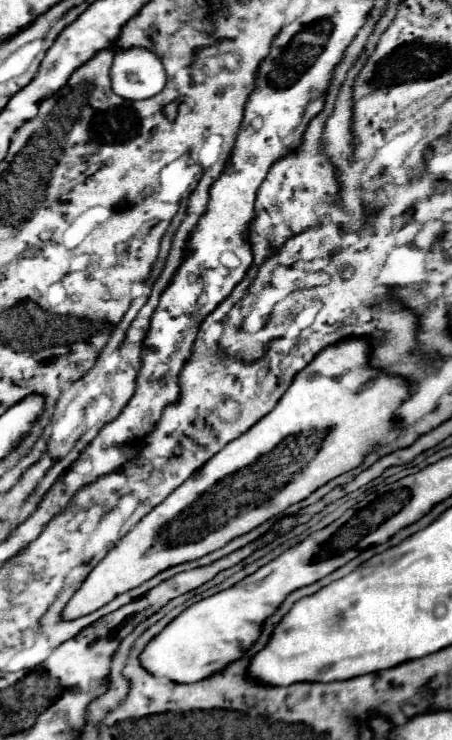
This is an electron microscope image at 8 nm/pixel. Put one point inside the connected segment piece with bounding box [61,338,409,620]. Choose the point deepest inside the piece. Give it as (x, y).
(338, 408)

